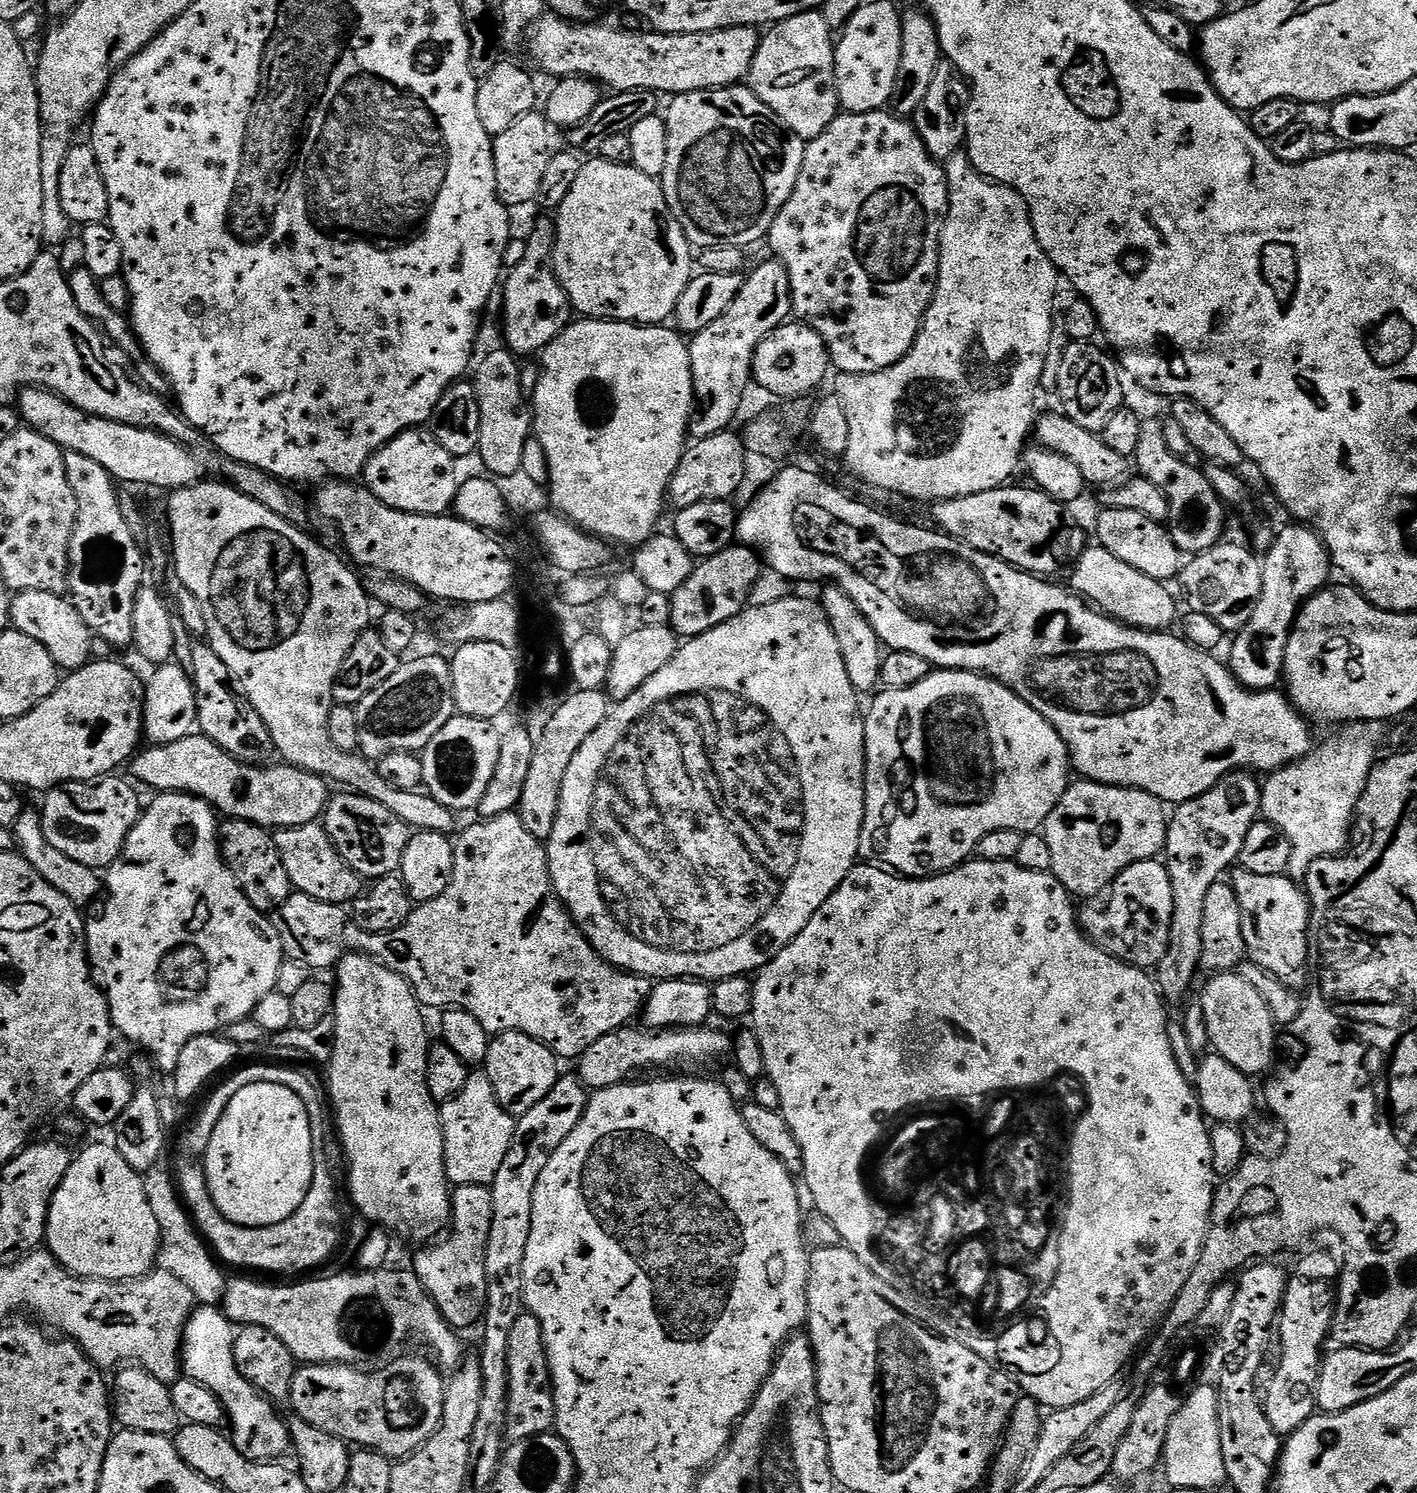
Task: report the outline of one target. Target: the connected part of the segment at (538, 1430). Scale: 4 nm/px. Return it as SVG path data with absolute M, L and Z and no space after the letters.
M527 1310L520 1315L518 1322L514 1322L508 1354L510 1356L510 1390L504 1423L505 1437L515 1442L551 1433L556 1423L556 1411L548 1355L542 1338L540 1319Z

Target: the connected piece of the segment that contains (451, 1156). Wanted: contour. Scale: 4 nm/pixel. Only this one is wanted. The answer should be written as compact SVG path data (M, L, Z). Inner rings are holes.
M473 1071L466 1086L462 1086L454 1098L443 1101L439 1110L440 1125L444 1131L444 1169L449 1185L492 1185L494 1174L498 1174L502 1161L506 1159L506 1150L510 1150L510 1142L514 1142L517 1117L502 1110L494 1094L494 1086L490 1086L488 1073Z

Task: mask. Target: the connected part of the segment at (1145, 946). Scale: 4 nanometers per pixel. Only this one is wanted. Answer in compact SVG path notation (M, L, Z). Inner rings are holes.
M1153 858L1134 862L1113 882L1107 893L1108 905L1104 912L1100 912L1089 922L1086 932L1099 947L1117 956L1122 962L1134 965L1135 968L1145 970L1155 969L1160 959L1166 954L1170 942L1170 922L1174 914L1174 890L1170 886L1170 874L1167 867L1159 859Z

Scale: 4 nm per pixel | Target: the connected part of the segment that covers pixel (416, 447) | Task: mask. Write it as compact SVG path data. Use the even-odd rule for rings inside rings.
M410 428L407 432L398 434L388 444L383 444L378 451L373 452L362 473L363 483L368 491L374 493L386 506L399 512L409 512L419 516L443 516L456 503L456 491L460 489L461 477L456 477L457 457L450 455L432 436L431 431L420 428Z

